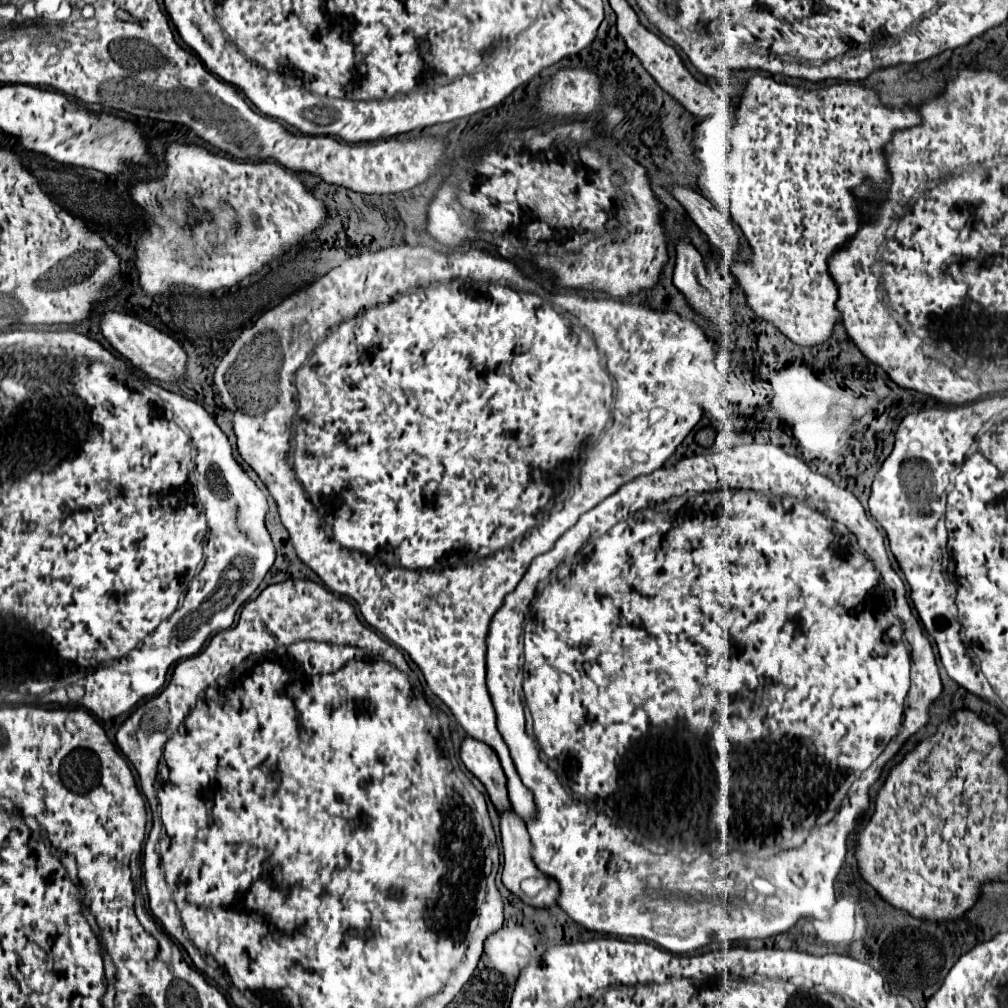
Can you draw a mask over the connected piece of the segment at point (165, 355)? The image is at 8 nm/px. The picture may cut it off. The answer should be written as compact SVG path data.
M104 310L102 318L100 318L100 332L112 344L114 350L118 350L136 368L144 370L150 380L174 382L174 380L182 378L184 364L186 364L186 352L182 350L182 346L176 340L172 340L164 332L156 330L154 326L150 326L134 316L128 316L128 314Z

